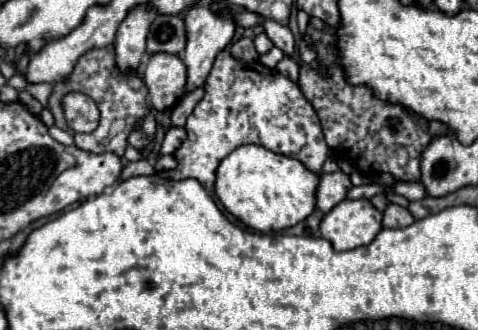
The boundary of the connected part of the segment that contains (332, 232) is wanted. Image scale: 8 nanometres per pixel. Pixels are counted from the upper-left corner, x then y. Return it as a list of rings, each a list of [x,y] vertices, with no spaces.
[[[344,200],[332,208],[320,224],[322,236],[334,244],[334,250],[368,246],[380,230],[382,212],[376,210],[370,200]]]

